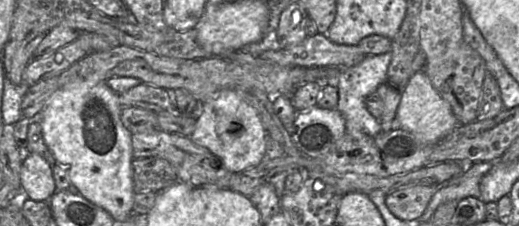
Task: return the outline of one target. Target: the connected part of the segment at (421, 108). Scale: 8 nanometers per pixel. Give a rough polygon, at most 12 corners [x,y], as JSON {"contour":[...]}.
{"contour":[[423,70],[402,90],[395,124],[420,143],[460,125]]}

